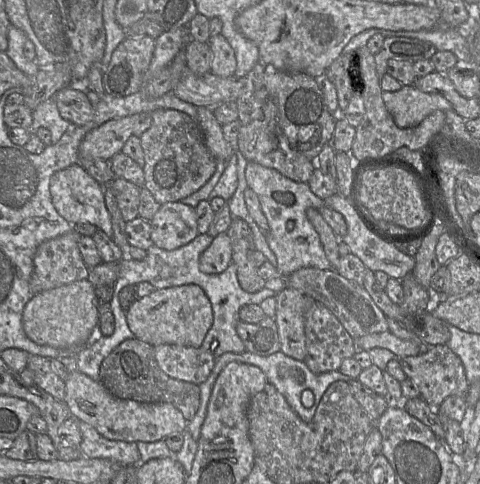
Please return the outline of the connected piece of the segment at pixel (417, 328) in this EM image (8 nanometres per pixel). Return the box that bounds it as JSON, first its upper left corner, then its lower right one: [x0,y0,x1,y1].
[362,267,451,347]

